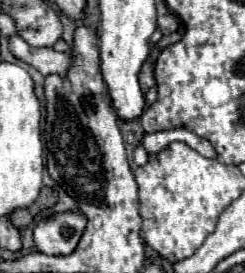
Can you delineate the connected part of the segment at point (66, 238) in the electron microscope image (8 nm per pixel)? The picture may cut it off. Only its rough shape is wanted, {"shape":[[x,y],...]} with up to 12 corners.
{"shape":[[79,212],[41,220],[35,246],[49,256],[77,248],[85,222]]}

